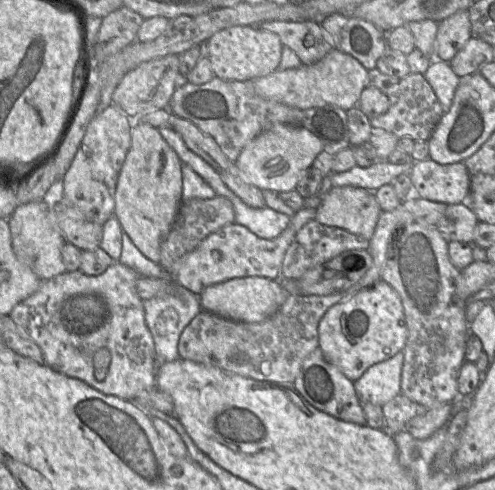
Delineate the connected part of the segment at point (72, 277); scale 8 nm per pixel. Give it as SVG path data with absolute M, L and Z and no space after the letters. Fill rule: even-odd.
M115 261L97 276L86 275L80 270L65 271L43 281L34 294L11 310L9 317L39 346L45 365L66 376L79 379L105 395L133 401L140 392L156 387L155 344L145 320L144 300L136 291L139 277L144 276L119 261ZM100 348L106 348L111 353L109 371L102 381L96 379L93 364L93 355Z

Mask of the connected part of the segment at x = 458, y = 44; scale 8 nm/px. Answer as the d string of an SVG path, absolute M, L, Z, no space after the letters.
M459 10L438 23L434 59L450 62L473 36L468 10Z

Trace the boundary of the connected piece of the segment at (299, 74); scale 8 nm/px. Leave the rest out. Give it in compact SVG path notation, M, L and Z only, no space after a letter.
M338 49L331 50L312 65L293 69L277 69L253 80L258 95L298 109L333 105L345 111L358 106L360 96L368 86L368 70L353 56Z

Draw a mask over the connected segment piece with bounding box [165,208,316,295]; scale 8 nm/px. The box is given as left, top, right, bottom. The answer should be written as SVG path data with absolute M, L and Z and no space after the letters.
M302 208L291 218L286 229L274 239L260 238L245 226L233 222L208 235L195 250L177 260L165 271L172 282L198 295L210 285L233 278L260 276L280 280L282 262L288 247L298 231L314 219L316 209Z

